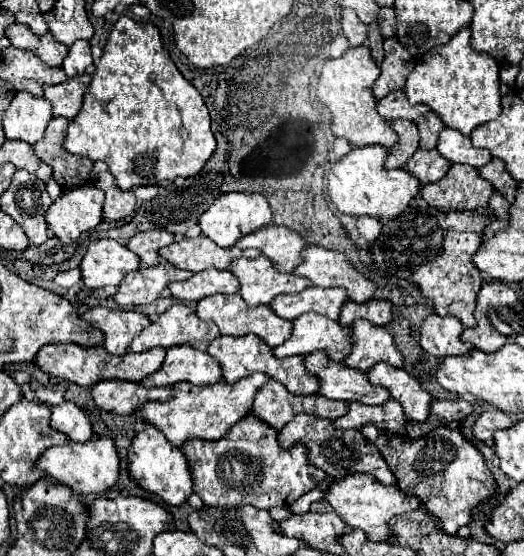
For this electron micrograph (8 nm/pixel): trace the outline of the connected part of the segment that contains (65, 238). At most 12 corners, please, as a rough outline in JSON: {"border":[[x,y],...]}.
{"border":[[81,185],[47,211],[63,245],[103,219],[103,191]]}

